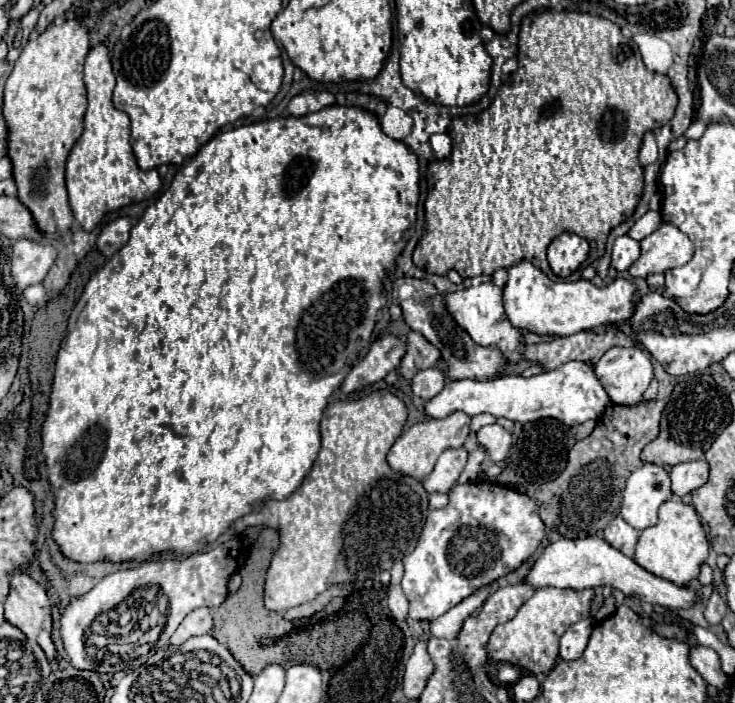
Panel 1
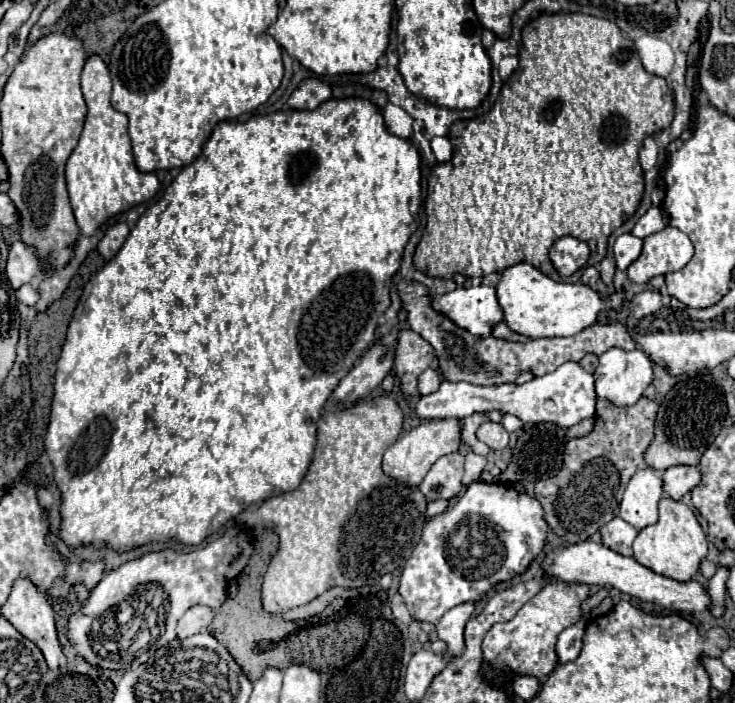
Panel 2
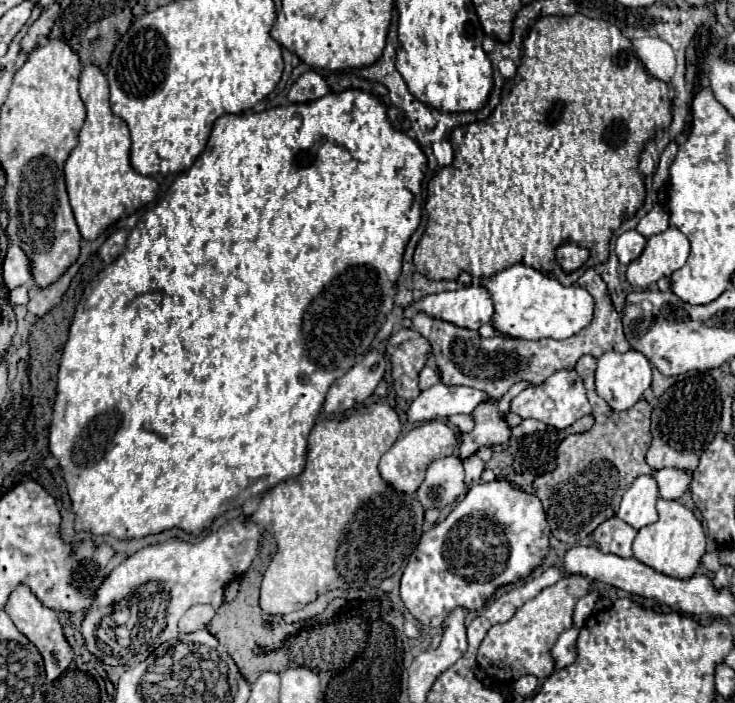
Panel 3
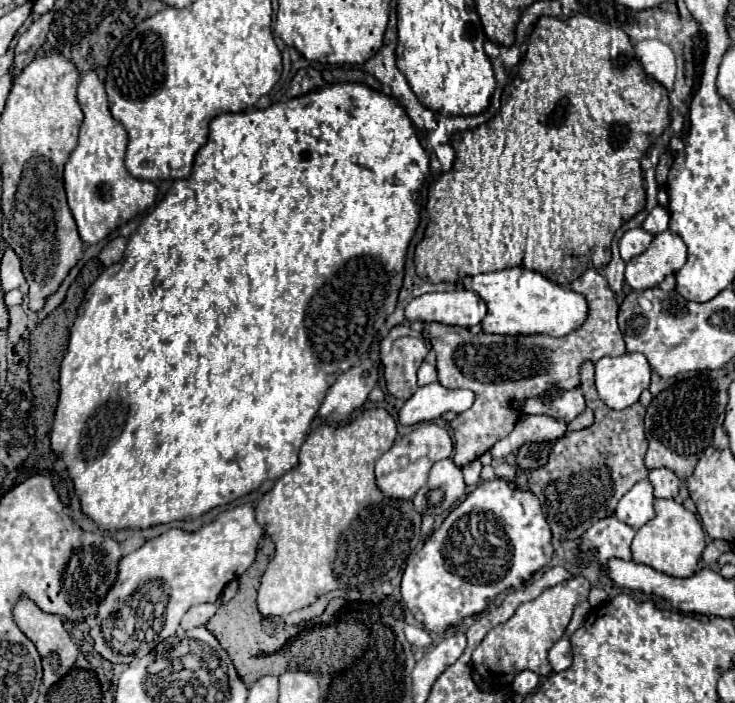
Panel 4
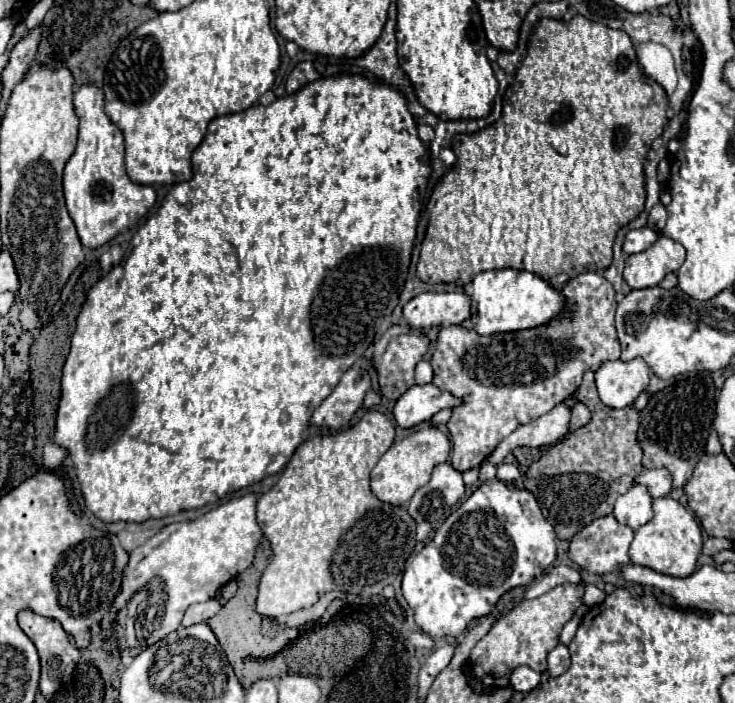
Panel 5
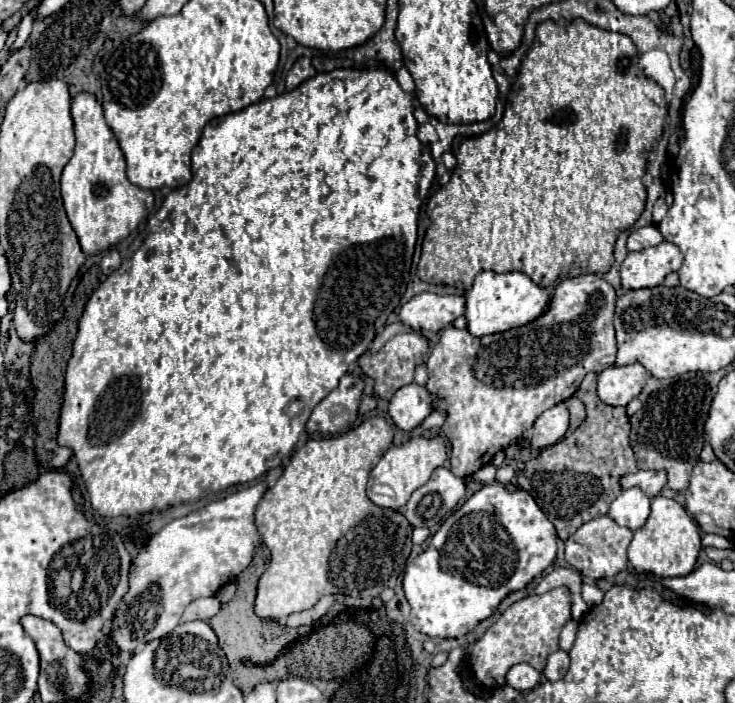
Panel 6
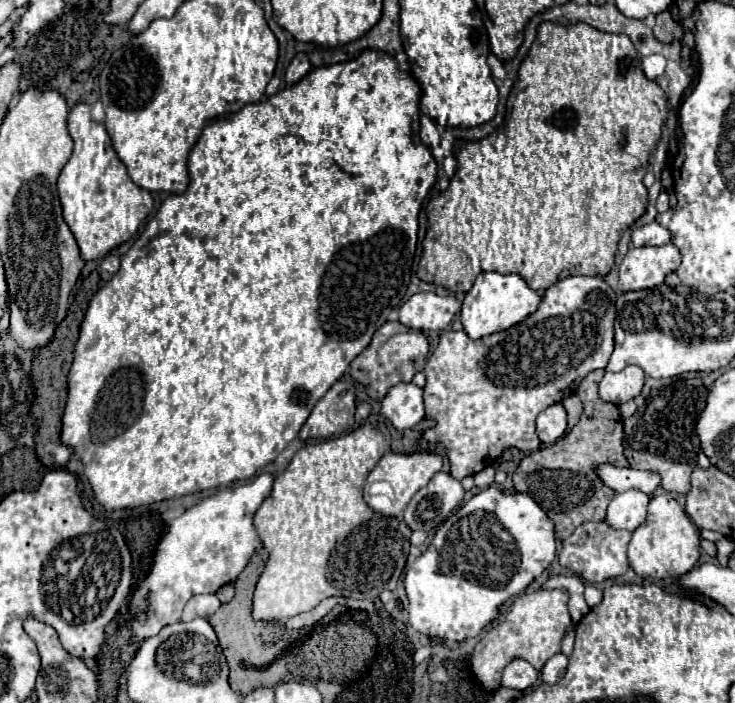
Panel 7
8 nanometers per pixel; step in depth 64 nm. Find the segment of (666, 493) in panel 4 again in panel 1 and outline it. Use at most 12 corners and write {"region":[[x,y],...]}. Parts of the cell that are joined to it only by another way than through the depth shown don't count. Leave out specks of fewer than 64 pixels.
{"region":[[704,460],[676,464],[670,490],[678,498],[708,480]]}

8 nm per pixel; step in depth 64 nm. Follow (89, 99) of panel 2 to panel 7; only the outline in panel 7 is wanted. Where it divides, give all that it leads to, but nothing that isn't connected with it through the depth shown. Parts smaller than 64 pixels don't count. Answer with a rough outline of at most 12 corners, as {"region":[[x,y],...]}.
{"region":[[90,104],[68,116],[58,176],[82,260],[128,242],[152,212]]}

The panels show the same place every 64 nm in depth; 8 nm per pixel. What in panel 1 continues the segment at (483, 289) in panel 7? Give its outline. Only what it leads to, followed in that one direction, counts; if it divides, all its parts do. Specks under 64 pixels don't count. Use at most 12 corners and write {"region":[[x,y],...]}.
{"region":[[528,260],[502,288],[512,326],[572,336],[632,316],[634,284],[550,280]]}

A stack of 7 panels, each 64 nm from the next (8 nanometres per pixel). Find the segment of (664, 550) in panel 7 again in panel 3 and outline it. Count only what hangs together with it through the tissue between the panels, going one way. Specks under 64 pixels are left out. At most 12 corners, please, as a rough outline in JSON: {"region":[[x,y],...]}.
{"region":[[658,498],[658,520],[638,530],[634,558],[692,578],[706,552],[702,524]]}

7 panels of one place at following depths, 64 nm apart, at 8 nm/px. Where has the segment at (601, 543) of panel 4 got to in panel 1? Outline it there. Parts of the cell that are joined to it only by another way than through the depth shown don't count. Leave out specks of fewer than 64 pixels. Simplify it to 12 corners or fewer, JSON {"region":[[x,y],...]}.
{"region":[[616,516],[604,540],[624,556],[634,556],[640,532]]}

